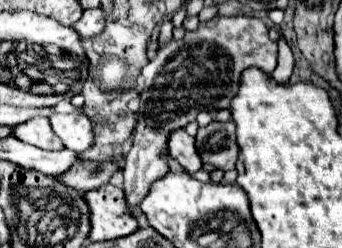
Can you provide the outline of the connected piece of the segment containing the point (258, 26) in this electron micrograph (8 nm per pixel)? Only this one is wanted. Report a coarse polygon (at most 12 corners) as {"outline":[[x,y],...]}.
{"outline":[[214,17],[158,47],[140,71],[124,157],[138,211],[168,173],[166,141],[228,109],[242,71],[276,69],[256,17]]}

